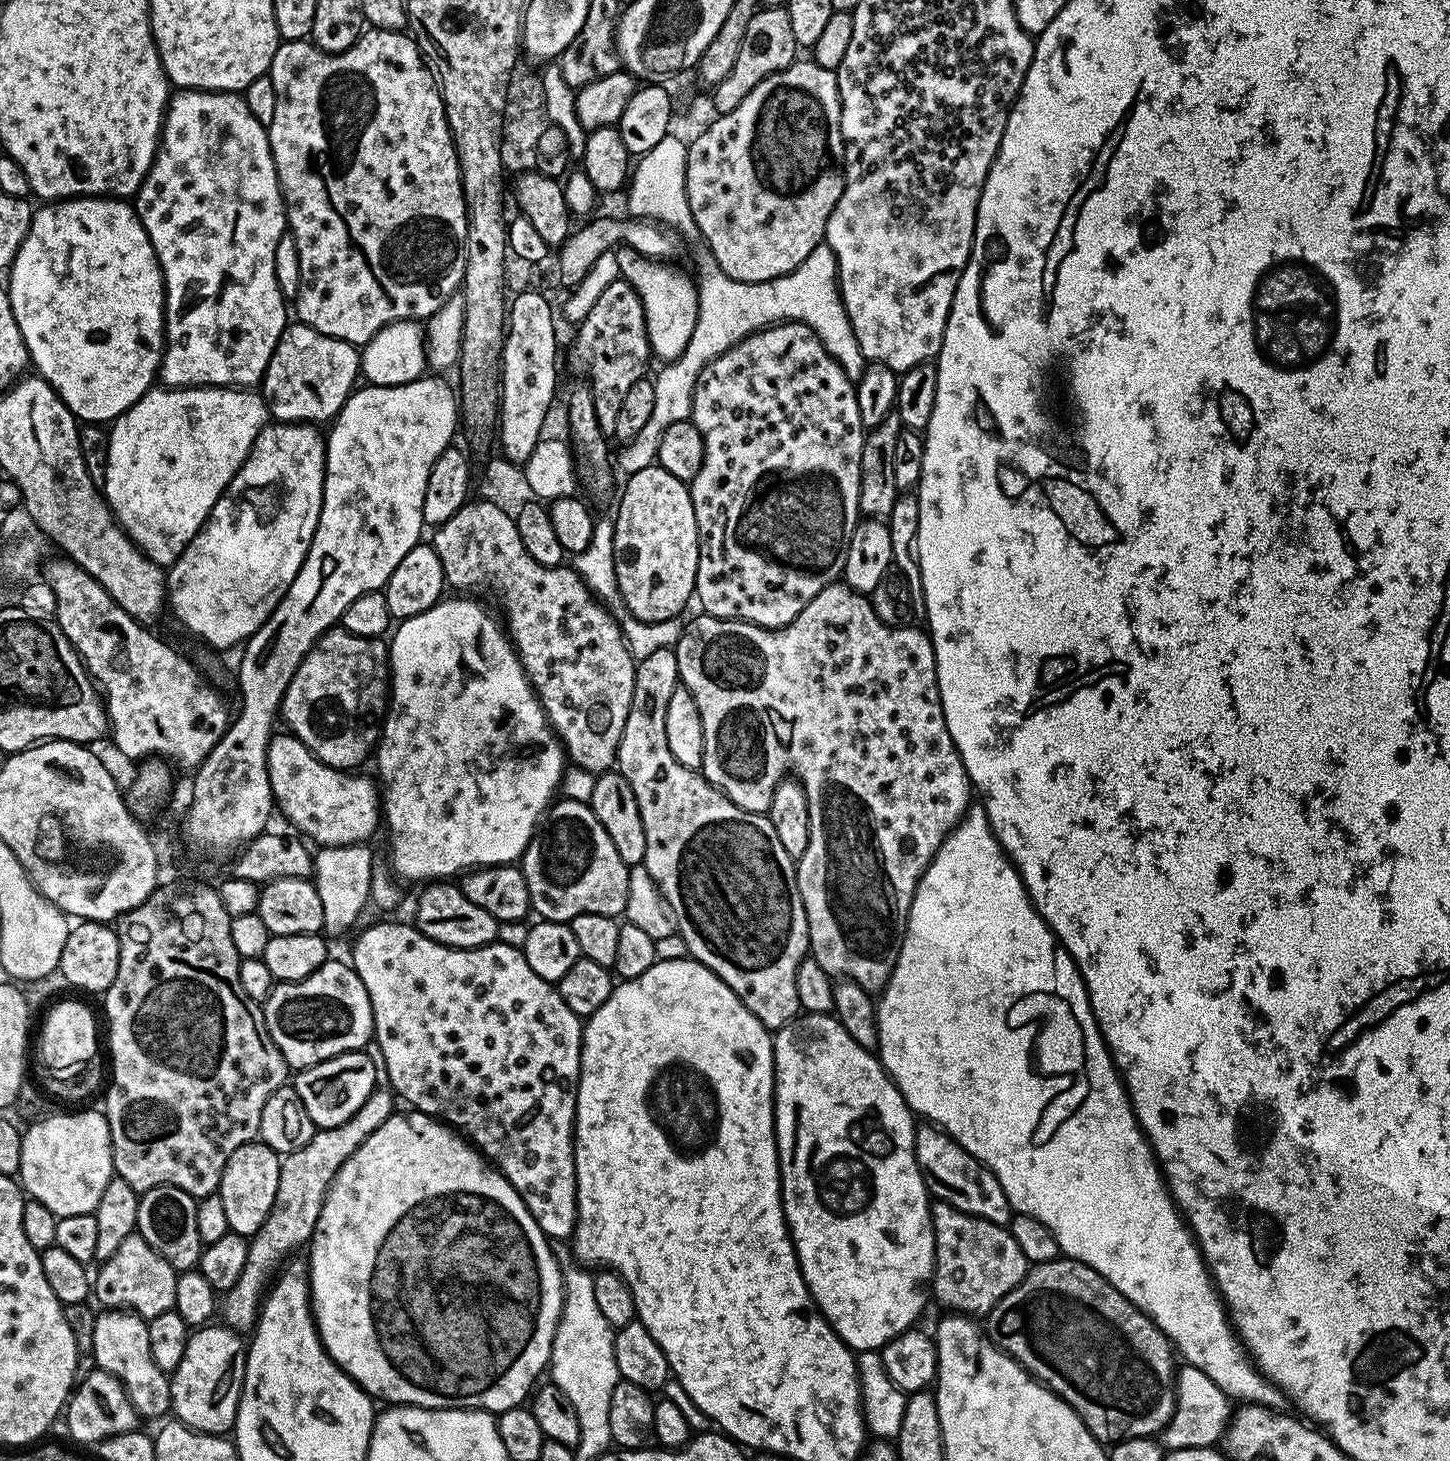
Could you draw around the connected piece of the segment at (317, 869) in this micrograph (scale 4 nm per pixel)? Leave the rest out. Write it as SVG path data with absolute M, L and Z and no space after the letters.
M365 843L323 846L313 859L313 877L322 901L323 933L330 938L348 931L369 903L374 859Z

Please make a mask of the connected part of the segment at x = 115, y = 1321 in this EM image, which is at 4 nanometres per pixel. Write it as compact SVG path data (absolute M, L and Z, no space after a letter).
M104 1310L96 1317L94 1326L94 1358L96 1367L101 1372L108 1372L120 1380L120 1385L126 1390L130 1402L134 1406L137 1417L168 1416L172 1406L172 1385L169 1373L158 1370L154 1357L150 1355L150 1334L148 1321L127 1310Z

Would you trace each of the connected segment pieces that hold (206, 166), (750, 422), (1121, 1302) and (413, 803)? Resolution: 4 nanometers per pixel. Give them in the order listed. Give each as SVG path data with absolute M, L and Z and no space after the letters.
M180 90L169 99L164 114L164 127L160 133L160 145L156 157L134 197L134 207L160 263L164 275L164 357L158 373L166 388L226 388L239 386L245 390L259 385L264 371L274 354L274 346L284 333L290 316L284 313L286 301L280 293L278 278L274 274L274 250L286 235L284 195L280 192L280 179L274 166L274 158L268 141L268 129L250 114L243 95L234 92L206 92Z
M785 322L752 332L742 342L723 352L714 362L710 362L698 374L692 395L691 422L702 434L704 461L698 474L690 481L694 518L700 535L700 557L696 575L695 599L709 616L723 620L745 620L759 628L784 628L808 603L826 586L841 579L846 566L846 554L850 538L854 534L860 516L858 506L858 486L860 485L860 463L866 429L858 414L858 398L853 380L844 373L842 366L822 346L818 334L805 324Z
M1061 1258L1029 1267L1024 1280L992 1307L986 1317L986 1328L1003 1352L1014 1357L1045 1388L1063 1398L1101 1442L1155 1437L1172 1420L1178 1371L1172 1341L1105 1276L1082 1262Z
M449 598L441 599L440 603L435 604L433 608L426 610L422 614L418 614L414 618L399 621L399 623L395 625L396 633L394 633L395 628L391 633L391 636L393 636L392 640L390 639L390 703L382 721L382 731L379 741L374 749L374 761L376 760L376 772L380 775L380 778L378 777L378 784L382 789L382 824L384 828L388 827L388 856L392 859L390 868L400 880L402 878L404 880L424 880L423 882L444 882L449 878L459 877L469 870L515 865L517 861L523 857L526 849L528 849L528 843L531 842L532 836L536 833L542 817L547 813L550 805L553 803L554 795L552 796L552 791L556 792L557 789L561 787L561 780L566 769L566 753L564 746L561 744L559 736L552 731L552 725L548 722L548 715L544 713L544 707L540 705L540 700L537 698L536 692L532 688L532 683L528 680L528 675L524 673L524 668L520 665L520 656L516 653L505 625L501 623L499 619L496 621L476 600L448 599Z

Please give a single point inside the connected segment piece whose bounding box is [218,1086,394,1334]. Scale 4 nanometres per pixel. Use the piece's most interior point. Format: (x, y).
(305, 1175)

